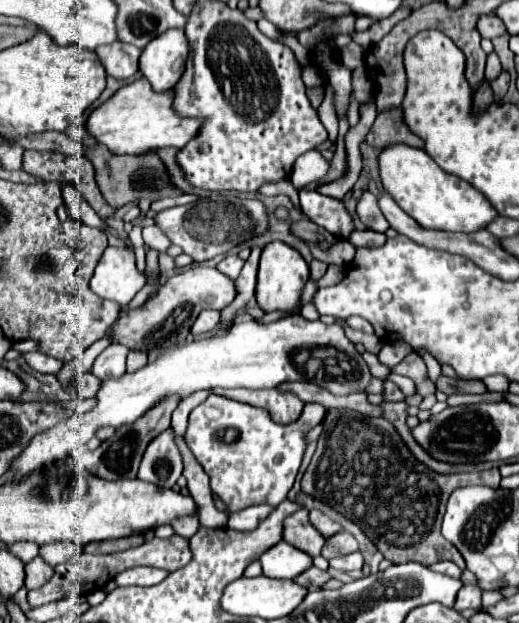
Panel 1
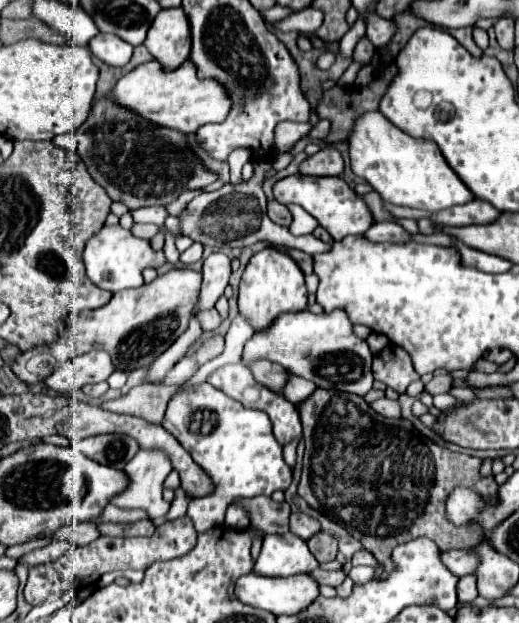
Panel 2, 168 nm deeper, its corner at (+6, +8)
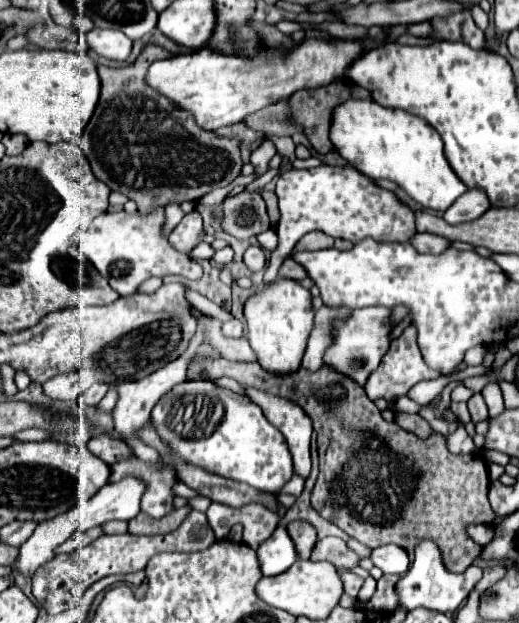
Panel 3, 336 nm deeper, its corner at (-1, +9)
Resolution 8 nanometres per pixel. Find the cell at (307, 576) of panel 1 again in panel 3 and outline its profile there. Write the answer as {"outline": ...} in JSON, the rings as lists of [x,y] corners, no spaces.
{"outline":[[[343,572],[341,580],[343,580],[343,586],[345,586],[345,594],[349,594],[349,596],[355,598],[357,592],[359,592],[359,588],[361,588],[361,584],[363,584],[363,578],[359,578],[353,572]]]}

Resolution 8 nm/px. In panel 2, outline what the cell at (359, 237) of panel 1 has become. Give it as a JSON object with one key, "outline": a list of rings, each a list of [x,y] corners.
{"outline":[[[396,221],[390,223],[376,223],[368,229],[368,233],[364,233],[364,237],[368,237],[370,241],[384,241],[384,243],[408,243],[412,241],[412,235]]]}

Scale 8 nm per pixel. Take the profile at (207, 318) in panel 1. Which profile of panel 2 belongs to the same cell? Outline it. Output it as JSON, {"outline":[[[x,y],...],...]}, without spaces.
{"outline":[[[216,309],[204,311],[204,315],[200,315],[200,323],[202,323],[206,333],[212,333],[212,331],[216,331],[222,325],[222,317],[220,317],[220,313]]]}

